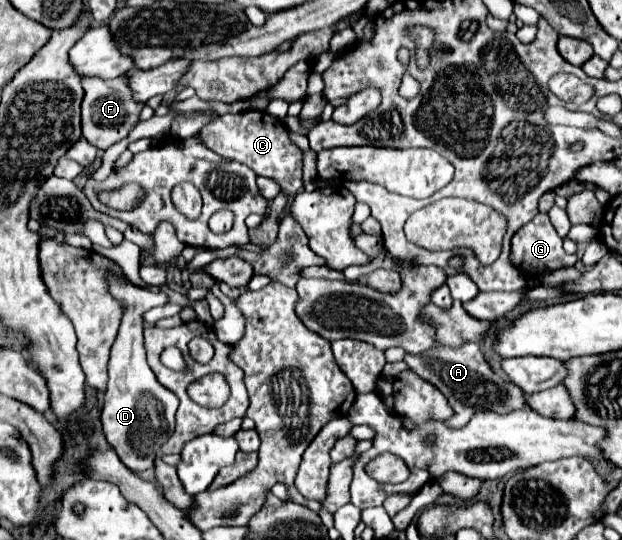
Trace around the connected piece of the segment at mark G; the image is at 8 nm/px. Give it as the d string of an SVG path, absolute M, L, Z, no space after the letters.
M537 214L537 218L517 230L511 242L511 258L527 278L539 278L545 272L575 266L577 262L577 256L565 254L561 236L555 232L547 214Z

